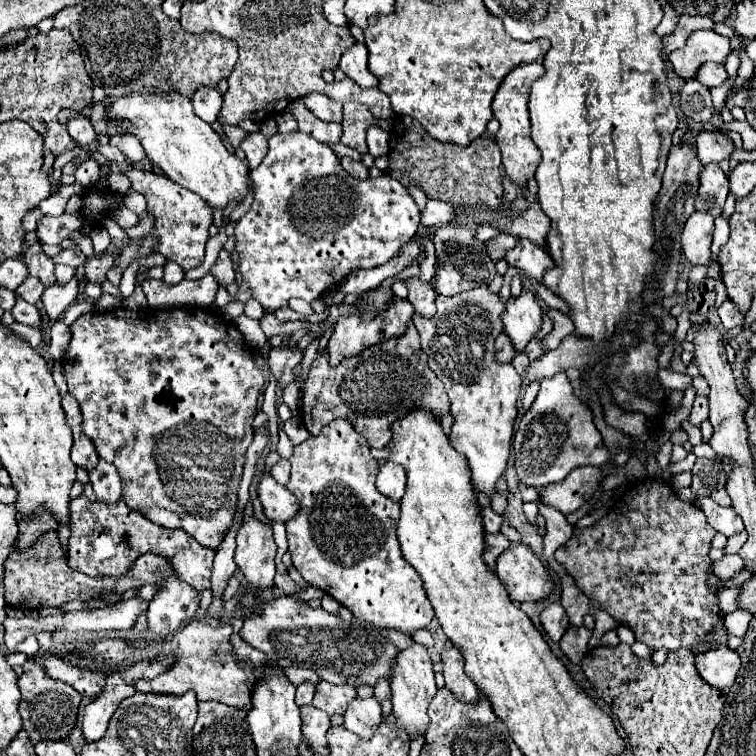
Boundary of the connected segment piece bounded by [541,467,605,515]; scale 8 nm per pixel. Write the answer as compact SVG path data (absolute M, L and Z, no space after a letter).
M577 467L563 483L541 489L541 503L559 509L563 515L577 511L601 485L603 471L599 467Z

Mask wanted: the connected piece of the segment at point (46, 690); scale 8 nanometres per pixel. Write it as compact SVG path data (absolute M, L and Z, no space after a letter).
M29 659L23 665L25 673L19 677L19 691L21 691L21 719L23 719L23 731L27 731L31 743L39 741L59 741L67 739L71 729L77 723L79 703L81 695L67 683L55 681L43 673L43 667Z

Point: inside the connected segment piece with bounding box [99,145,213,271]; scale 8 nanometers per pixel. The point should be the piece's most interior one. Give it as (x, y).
(182, 220)

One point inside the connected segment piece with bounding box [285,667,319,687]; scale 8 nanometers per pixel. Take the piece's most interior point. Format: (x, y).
(297, 676)

